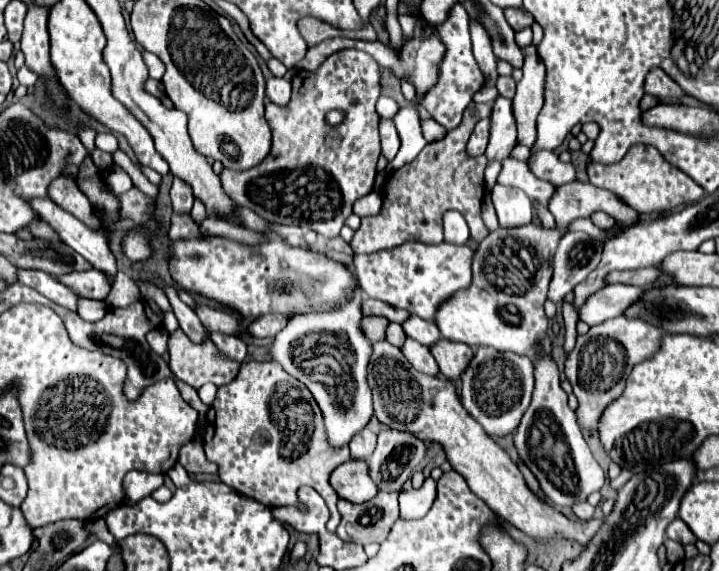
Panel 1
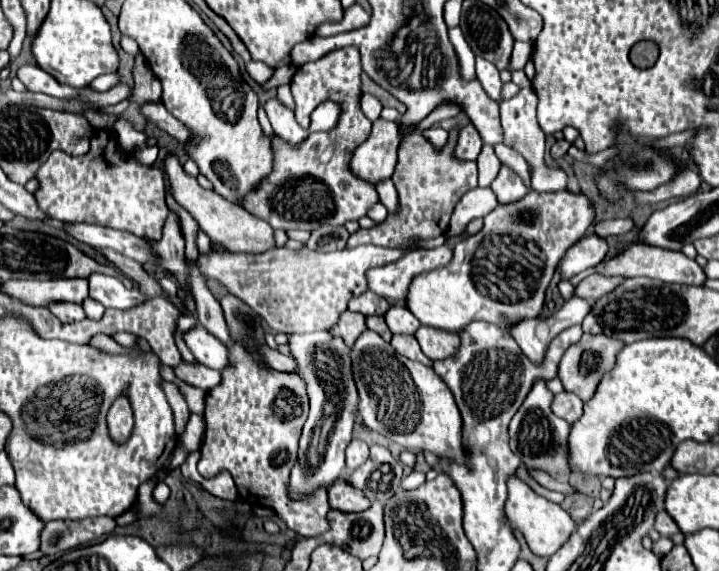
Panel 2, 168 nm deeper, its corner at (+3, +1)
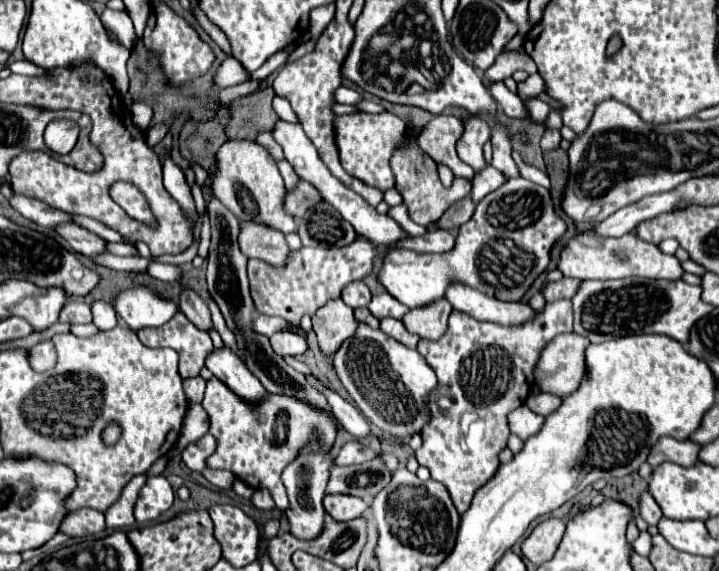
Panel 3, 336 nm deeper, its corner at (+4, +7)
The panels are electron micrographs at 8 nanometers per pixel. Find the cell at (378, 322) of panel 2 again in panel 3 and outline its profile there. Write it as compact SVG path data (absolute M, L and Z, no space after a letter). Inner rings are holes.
M358 308L358 310L354 310L354 316L356 316L356 320L358 320L358 322L368 324L370 328L378 328L378 320L370 314L370 310L368 310L368 308Z

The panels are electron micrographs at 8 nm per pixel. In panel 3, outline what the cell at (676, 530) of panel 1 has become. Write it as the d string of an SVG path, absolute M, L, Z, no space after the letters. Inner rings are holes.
M642 492L642 494L640 494L638 506L640 506L640 516L642 516L650 526L654 526L654 524L662 518L660 506L656 504L656 500L654 500L648 492Z

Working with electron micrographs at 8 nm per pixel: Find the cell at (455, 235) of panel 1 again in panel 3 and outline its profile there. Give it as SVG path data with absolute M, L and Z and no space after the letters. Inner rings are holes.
M488 166L488 168L480 170L480 172L474 176L474 184L472 184L470 196L472 196L474 202L478 202L480 198L484 198L486 194L490 194L492 190L500 188L504 182L506 182L504 174L500 174L496 168Z

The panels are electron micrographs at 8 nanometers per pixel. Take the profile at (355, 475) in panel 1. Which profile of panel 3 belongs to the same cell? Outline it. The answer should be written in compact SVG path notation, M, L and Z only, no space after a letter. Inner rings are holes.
M336 494L336 496L326 496L324 498L324 508L336 522L348 522L348 520L354 520L354 518L362 516L362 512L368 506L362 498Z

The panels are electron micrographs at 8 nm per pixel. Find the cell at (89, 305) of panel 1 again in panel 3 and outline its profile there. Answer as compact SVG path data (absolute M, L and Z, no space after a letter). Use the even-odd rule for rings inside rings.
M102 300L94 302L92 304L92 314L94 314L94 326L98 330L112 330L118 324L116 310L108 302L102 302Z

